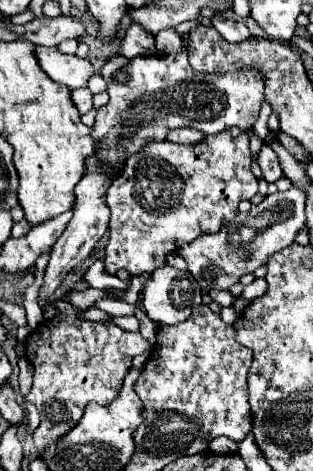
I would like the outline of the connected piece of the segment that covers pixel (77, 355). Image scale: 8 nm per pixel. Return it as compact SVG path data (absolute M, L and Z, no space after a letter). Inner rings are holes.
M61 299L55 301L55 305L59 307L59 315L55 319L39 323L33 329L33 333L29 335L29 339L25 341L25 357L33 367L33 387L27 395L27 399L31 403L35 403L41 413L41 425L37 427L37 431L33 435L33 439L37 439L37 443L39 443L39 447L43 447L43 443L49 443L51 439L57 439L59 435L65 435L71 427L75 427L75 423L83 415L83 407L89 401L103 403L103 405L111 403L115 399L115 393L123 385L127 371L131 369L133 357L147 353L147 349L149 349L149 343L141 337L141 333L129 333L111 323L85 321L79 317L79 311L75 311L69 303L65 303Z

